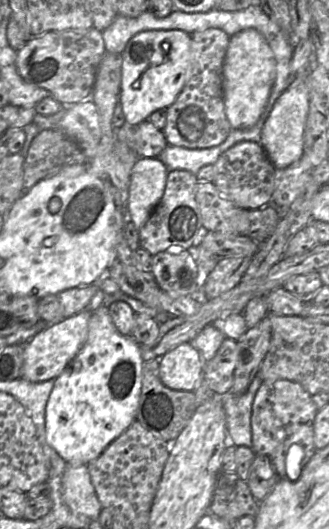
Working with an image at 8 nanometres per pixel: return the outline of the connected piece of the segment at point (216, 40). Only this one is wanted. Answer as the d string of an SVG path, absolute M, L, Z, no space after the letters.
M217 28L191 33L192 76L185 84L175 102L167 108L167 121L162 130L168 145L188 149L211 148L221 144L232 129L225 114L222 69L230 36Z

